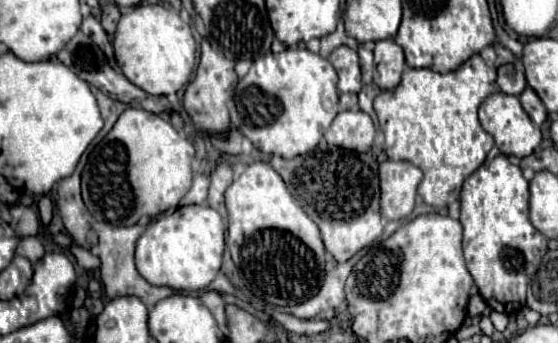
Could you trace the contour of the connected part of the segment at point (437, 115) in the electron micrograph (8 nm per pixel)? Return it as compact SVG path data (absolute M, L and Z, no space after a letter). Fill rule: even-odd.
M474 54L454 72L438 74L432 70L406 68L402 74L402 82L394 90L384 90L374 100L374 110L378 116L378 124L384 132L384 152L390 160L406 160L416 164L422 172L422 184L418 186L418 194L422 200L434 208L444 208L450 202L458 200L460 188L464 180L474 174L484 162L486 154L494 146L494 138L480 126L478 106L496 90L496 68L488 66L480 54Z

